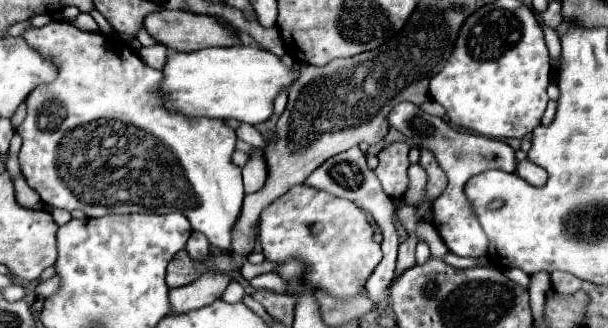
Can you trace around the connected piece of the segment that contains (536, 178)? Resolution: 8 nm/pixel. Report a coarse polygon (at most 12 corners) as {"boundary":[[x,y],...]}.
{"boundary":[[527,160],[517,162],[517,176],[533,186],[547,182],[547,172]]}

